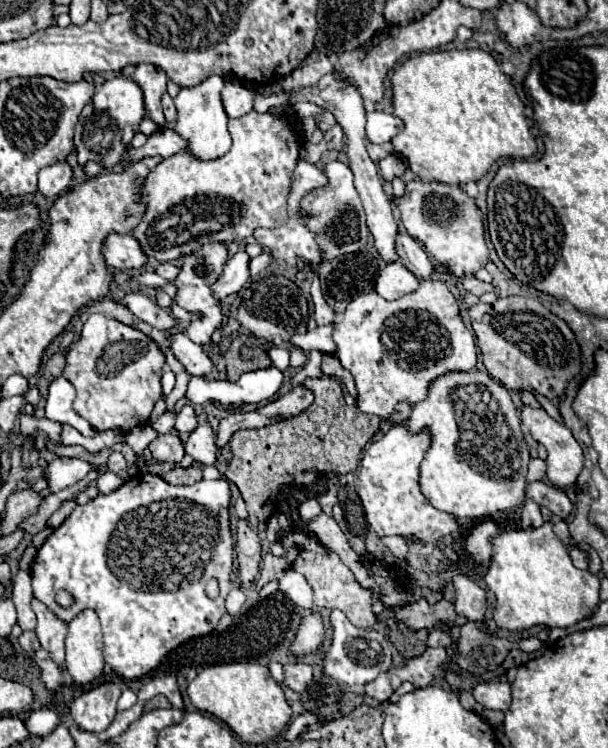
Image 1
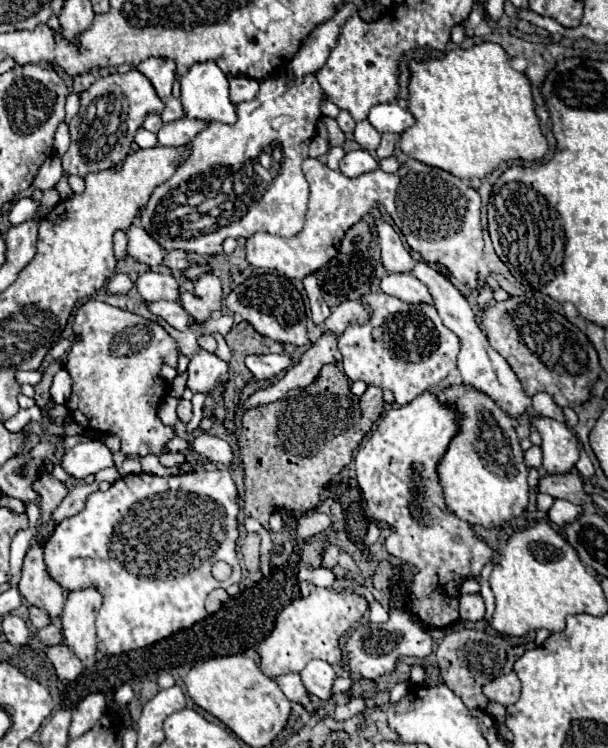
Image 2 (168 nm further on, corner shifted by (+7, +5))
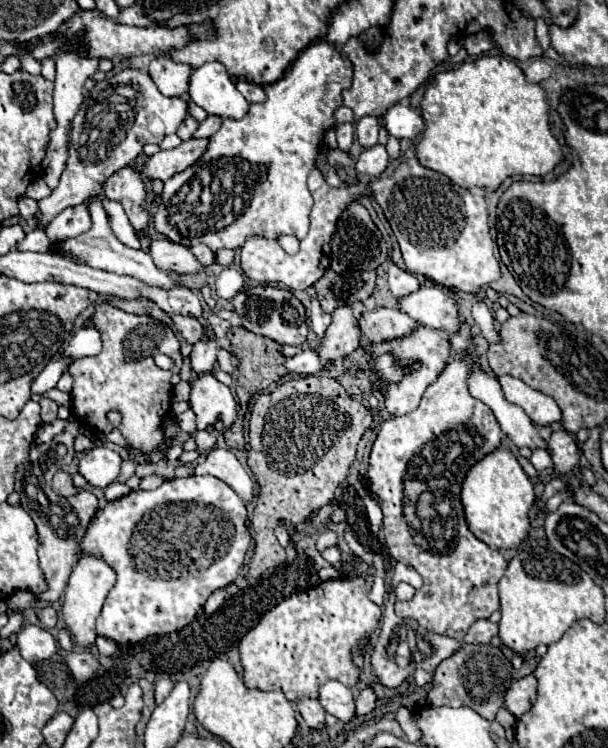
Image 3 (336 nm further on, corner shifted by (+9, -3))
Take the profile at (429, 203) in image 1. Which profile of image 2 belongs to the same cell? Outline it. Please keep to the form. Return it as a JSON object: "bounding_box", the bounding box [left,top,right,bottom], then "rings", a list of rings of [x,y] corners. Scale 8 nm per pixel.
{"bounding_box":[246,158,484,290],"rings":[[[306,158],[302,168],[304,168],[304,176],[310,184],[310,202],[308,202],[304,230],[292,238],[272,236],[266,232],[252,234],[246,240],[246,260],[250,266],[276,270],[276,272],[288,276],[290,280],[292,278],[302,280],[304,276],[324,268],[324,264],[328,264],[336,256],[344,232],[350,226],[354,226],[356,222],[360,222],[362,216],[374,204],[382,204],[386,208],[386,212],[392,216],[392,220],[396,222],[396,226],[400,228],[400,232],[404,234],[408,246],[414,252],[418,252],[426,264],[442,264],[460,284],[464,284],[470,290],[480,290],[478,262],[484,258],[484,238],[482,238],[482,224],[480,224],[482,204],[480,204],[480,194],[472,186],[468,186],[464,180],[452,176],[446,170],[422,164],[418,160],[406,160],[394,174],[386,174],[378,168],[374,172],[366,172],[356,178],[346,178],[342,172],[330,170],[326,164],[322,164],[316,158]]]}

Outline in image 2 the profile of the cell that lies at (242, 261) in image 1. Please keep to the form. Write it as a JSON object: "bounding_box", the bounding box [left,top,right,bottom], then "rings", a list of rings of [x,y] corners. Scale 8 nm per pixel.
{"bounding_box":[180,274,222,324],"rings":[[[202,274],[194,292],[184,292],[180,302],[196,324],[204,324],[214,310],[222,308],[222,284],[214,274]]]}

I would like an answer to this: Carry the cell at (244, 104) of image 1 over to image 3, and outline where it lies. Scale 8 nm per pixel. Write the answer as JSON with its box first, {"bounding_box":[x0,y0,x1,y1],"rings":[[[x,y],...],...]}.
{"bounding_box":[236,80,266,104],"rings":[[[238,80],[238,82],[236,82],[236,88],[238,88],[238,92],[246,98],[248,104],[254,104],[254,102],[262,102],[262,100],[266,100],[264,88],[258,86],[258,84],[254,84],[254,82]]]}

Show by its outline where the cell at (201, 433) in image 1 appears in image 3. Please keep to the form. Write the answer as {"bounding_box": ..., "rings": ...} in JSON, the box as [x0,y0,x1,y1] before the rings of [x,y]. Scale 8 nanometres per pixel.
{"bounding_box":[196,448,254,500],"rings":[[[212,448],[206,456],[206,462],[196,466],[196,474],[210,474],[226,482],[242,500],[252,500],[254,484],[238,458],[230,450]]]}

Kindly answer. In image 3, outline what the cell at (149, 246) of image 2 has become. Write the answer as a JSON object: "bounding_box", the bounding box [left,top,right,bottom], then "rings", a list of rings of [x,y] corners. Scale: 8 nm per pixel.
{"bounding_box":[148,240,202,274],"rings":[[[152,240],[148,246],[148,254],[152,256],[154,264],[166,272],[194,274],[202,270],[188,248],[182,248],[182,244],[170,244],[170,240]]]}

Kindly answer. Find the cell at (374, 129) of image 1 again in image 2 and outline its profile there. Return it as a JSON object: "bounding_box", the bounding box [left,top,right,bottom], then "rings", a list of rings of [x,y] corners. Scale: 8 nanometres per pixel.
{"bounding_box":[368,104,416,134],"rings":[[[376,104],[370,110],[368,120],[378,132],[394,132],[394,134],[402,134],[416,122],[414,116],[398,104]]]}

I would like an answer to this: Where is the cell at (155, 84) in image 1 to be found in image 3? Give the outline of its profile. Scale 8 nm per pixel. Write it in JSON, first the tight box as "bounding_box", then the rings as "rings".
{"bounding_box":[148,54,192,96],"rings":[[[164,54],[154,58],[148,68],[150,78],[154,80],[154,84],[164,96],[182,96],[188,90],[186,82],[190,78],[190,72],[192,72],[190,66],[176,64]]]}

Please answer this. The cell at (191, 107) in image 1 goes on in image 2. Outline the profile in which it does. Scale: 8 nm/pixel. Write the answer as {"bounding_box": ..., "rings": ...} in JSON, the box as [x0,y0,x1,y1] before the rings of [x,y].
{"bounding_box":[182,62,236,122],"rings":[[[216,62],[194,64],[182,78],[182,104],[186,116],[202,118],[206,122],[236,122],[236,106],[230,100],[228,78]]]}

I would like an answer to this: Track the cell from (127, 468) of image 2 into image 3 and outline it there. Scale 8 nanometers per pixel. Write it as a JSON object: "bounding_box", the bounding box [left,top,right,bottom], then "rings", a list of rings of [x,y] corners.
{"bounding_box":[78,446,122,488],"rings":[[[96,446],[92,450],[86,450],[78,460],[78,472],[90,486],[106,488],[120,476],[120,462],[122,458],[116,452],[104,446]]]}

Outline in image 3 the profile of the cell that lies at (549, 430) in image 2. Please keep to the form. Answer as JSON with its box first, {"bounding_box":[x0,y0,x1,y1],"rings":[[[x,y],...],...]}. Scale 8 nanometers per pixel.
{"bounding_box":[548,428,578,476],"rings":[[[558,428],[552,432],[548,440],[552,464],[554,464],[554,474],[556,476],[566,476],[572,472],[572,468],[578,464],[578,446],[574,442],[574,436],[568,434],[566,430]]]}

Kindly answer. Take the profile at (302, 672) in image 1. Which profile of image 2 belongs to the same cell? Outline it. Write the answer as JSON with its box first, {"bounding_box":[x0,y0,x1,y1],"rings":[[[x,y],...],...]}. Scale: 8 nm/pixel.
{"bounding_box":[300,660,336,702],"rings":[[[312,660],[300,672],[300,676],[302,676],[302,682],[304,682],[304,686],[308,688],[310,694],[318,696],[324,702],[328,702],[328,700],[334,698],[332,684],[336,680],[336,672],[334,672],[334,668],[328,662],[324,662],[324,660]]]}

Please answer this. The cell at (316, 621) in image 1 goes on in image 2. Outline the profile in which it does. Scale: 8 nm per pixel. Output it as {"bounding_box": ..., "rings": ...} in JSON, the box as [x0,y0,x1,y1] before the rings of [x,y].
{"bounding_box":[260,588,368,678],"rings":[[[316,588],[306,598],[292,600],[276,618],[272,632],[260,642],[260,670],[268,678],[278,678],[290,672],[302,672],[304,666],[320,658],[328,664],[340,664],[344,654],[340,650],[340,638],[346,636],[352,628],[356,628],[358,620],[368,612],[368,600],[358,592],[334,592],[328,588]]]}

